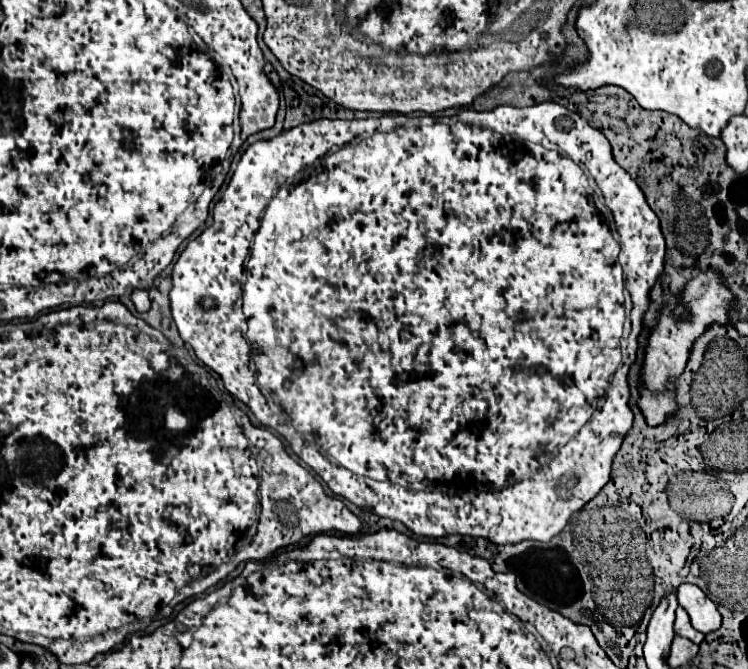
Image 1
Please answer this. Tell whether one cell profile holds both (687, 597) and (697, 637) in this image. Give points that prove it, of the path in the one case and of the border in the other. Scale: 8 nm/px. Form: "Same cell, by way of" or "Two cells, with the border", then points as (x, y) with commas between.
Two cells, with the border (678, 607), (683, 607), (687, 611), (693, 628), (695, 628), (695, 630), (698, 630), (699, 632), (702, 632), (705, 635)

